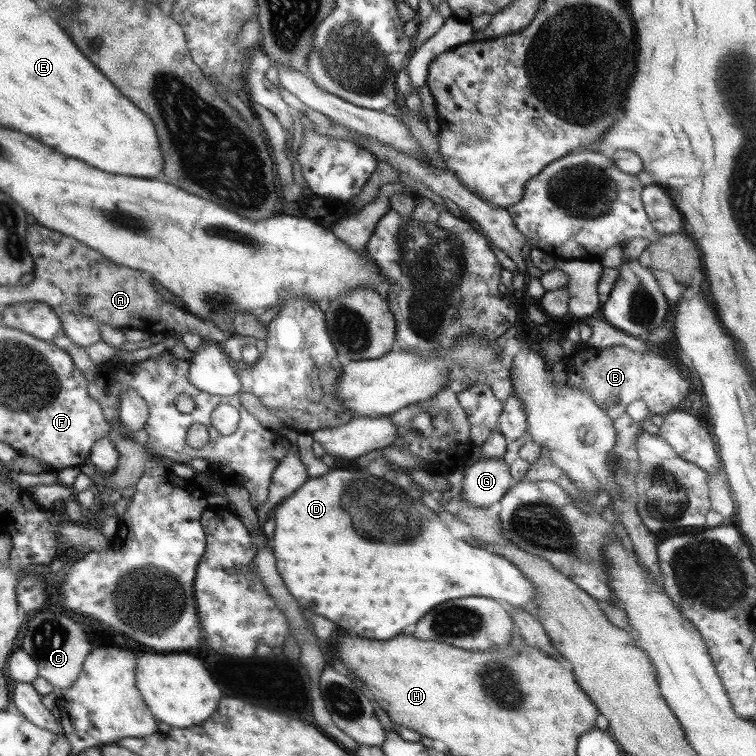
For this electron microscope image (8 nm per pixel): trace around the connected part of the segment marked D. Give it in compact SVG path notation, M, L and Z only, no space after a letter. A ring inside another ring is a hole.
M356 469L355 472L333 470L319 478L308 477L299 490L276 505L273 518L275 534L268 544L273 548L277 572L289 594L301 608L331 620L355 636L389 640L405 626L415 624L431 606L470 596L494 598L504 606L529 611L537 619L532 601L534 590L514 565L492 552L455 539L444 523L437 519L436 513L422 509L420 500L415 500L381 477L373 477ZM359 534L375 536L373 540L381 544L369 542Z

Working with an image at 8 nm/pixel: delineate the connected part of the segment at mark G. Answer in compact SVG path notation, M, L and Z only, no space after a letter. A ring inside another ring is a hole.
M479 459L463 469L459 498L471 506L486 509L493 502L499 502L508 491L509 480L509 465L504 459Z

